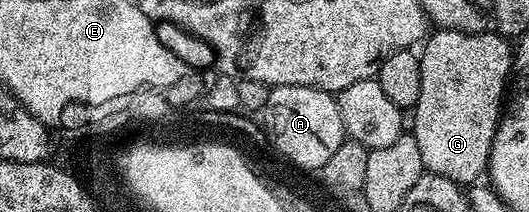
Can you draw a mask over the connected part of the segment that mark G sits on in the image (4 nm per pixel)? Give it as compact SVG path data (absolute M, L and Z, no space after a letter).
M440 28L422 41L422 48L423 52L418 53L421 94L413 109L413 135L417 150L421 150L421 162L427 172L449 178L460 186L470 186L487 171L487 159L491 156L495 131L505 108L503 91L506 88L508 91L509 77L513 72L512 41L494 30L458 32L452 28Z

